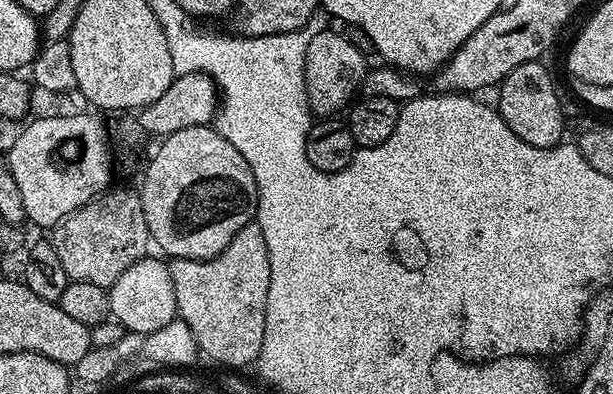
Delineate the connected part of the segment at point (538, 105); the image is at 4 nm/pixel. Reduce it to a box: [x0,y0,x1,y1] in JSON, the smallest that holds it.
[497,60,564,148]

